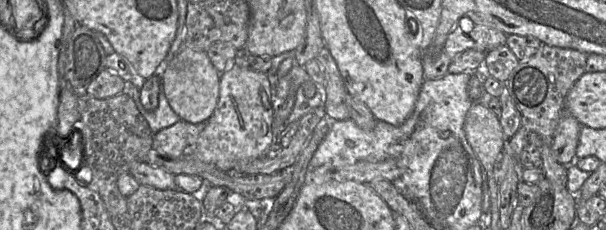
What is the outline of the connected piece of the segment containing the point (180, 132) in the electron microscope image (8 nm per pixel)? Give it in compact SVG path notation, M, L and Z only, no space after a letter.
M179 120L154 134L152 149L165 157L179 158L191 149L206 125L207 120L198 124Z

